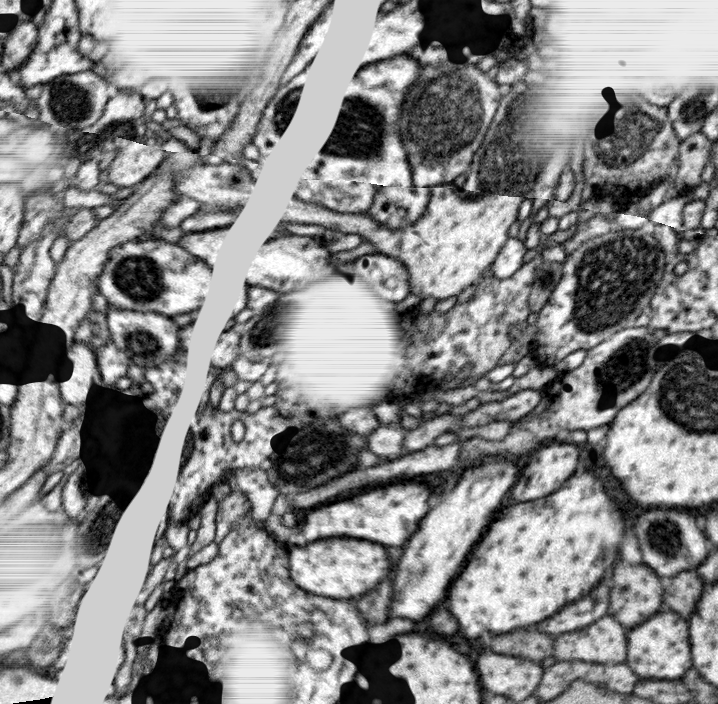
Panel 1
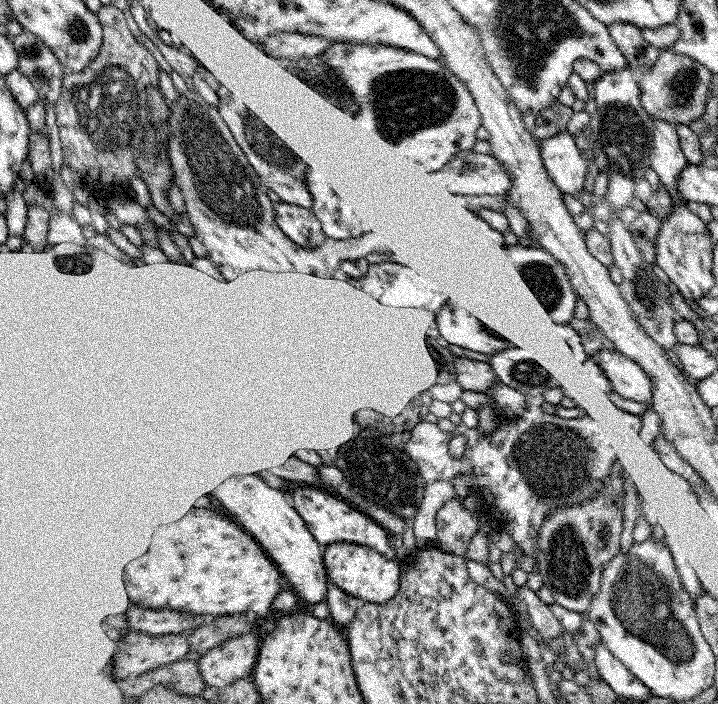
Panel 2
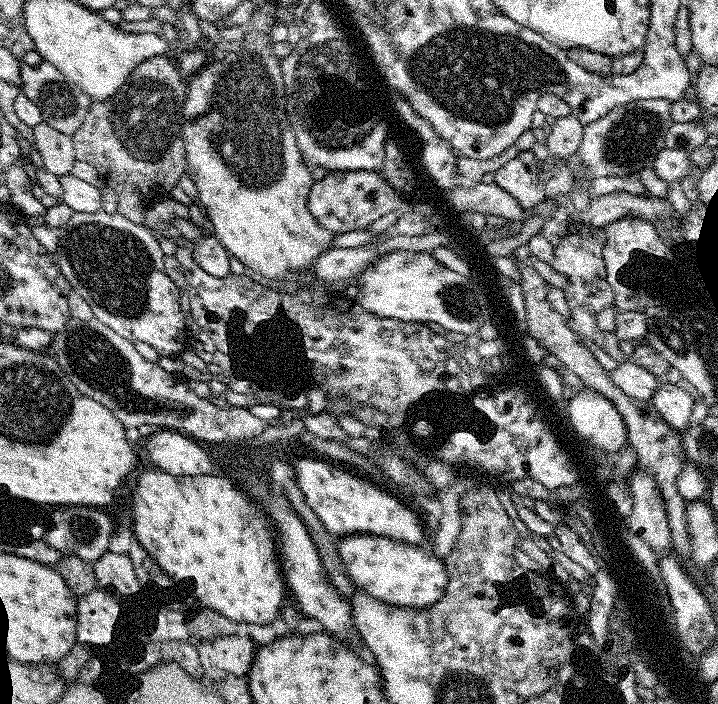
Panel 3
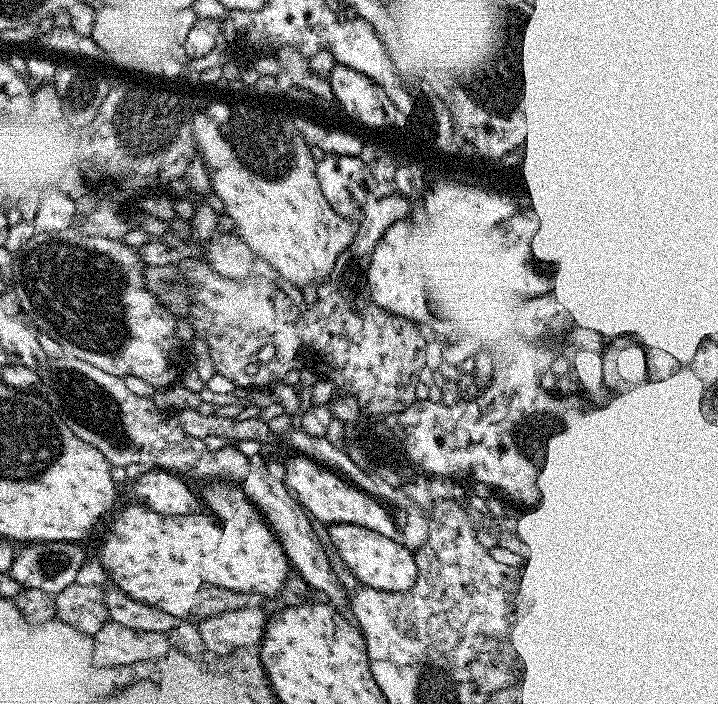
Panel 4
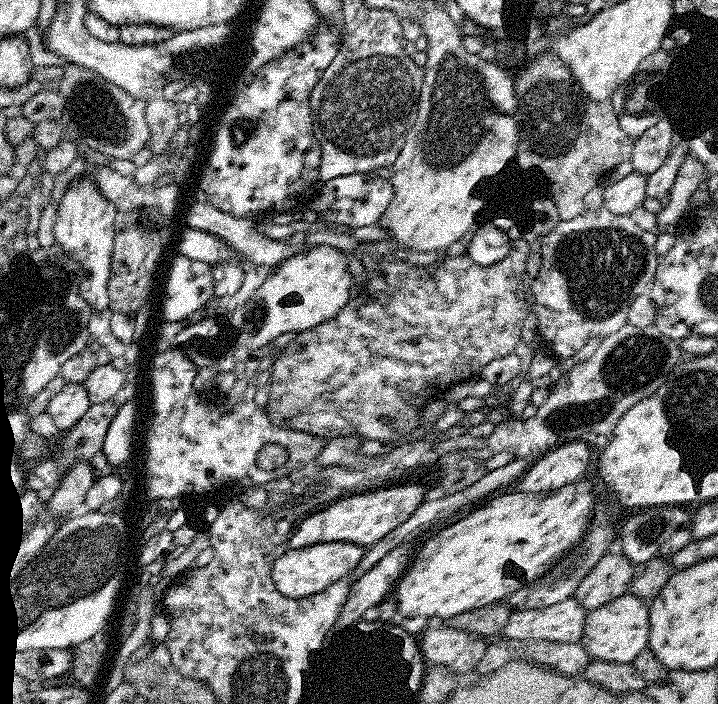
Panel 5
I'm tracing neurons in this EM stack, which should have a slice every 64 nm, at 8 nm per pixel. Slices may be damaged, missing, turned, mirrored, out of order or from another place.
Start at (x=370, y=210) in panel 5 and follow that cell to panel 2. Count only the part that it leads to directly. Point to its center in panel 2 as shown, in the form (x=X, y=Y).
(x=305, y=228)

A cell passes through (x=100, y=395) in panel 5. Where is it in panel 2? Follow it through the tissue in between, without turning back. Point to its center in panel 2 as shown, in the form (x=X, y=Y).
(x=699, y=363)

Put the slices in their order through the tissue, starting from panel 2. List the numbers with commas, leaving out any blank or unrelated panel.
2, 1, 4, 3, 5

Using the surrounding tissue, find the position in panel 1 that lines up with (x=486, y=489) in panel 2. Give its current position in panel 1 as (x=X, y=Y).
(x=212, y=475)

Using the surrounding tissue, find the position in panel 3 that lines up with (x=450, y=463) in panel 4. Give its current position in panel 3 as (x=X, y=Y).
(x=489, y=456)

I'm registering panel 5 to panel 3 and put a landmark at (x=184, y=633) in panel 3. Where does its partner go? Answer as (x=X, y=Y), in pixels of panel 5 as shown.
(x=507, y=632)

